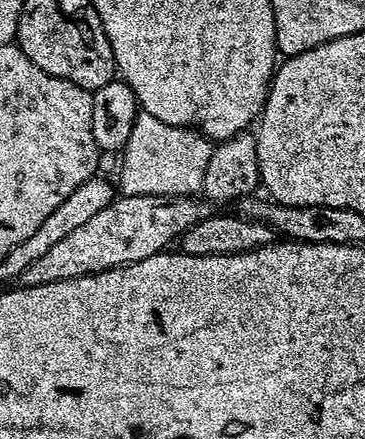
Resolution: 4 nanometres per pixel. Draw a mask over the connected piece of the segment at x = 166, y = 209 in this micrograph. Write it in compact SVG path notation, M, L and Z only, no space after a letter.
M160 195L119 196L104 211L96 211L81 227L60 239L32 267L19 273L16 281L21 288L40 287L64 279L76 279L121 265L140 263L152 255L163 252L179 240L196 223L212 216L211 202L201 196L161 197Z

